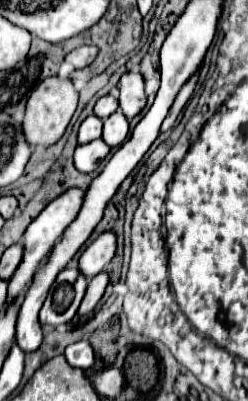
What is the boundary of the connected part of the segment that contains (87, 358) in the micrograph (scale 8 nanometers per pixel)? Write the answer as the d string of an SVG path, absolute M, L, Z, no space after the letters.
M80 340L76 344L70 344L66 348L66 360L70 366L74 368L82 368L82 370L88 370L92 364L94 364L94 352L92 352L92 346L88 340Z

